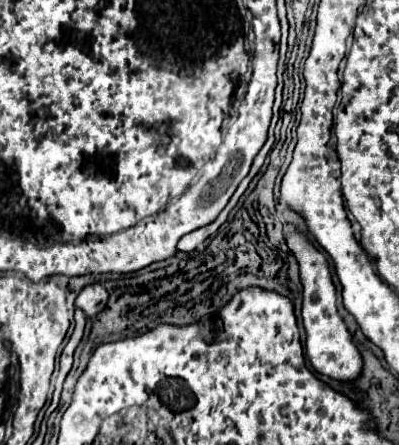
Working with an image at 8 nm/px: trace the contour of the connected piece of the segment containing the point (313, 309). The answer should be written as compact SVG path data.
M292 232L286 238L290 250L296 254L300 262L300 278L304 284L304 302L302 302L302 320L306 328L306 356L310 364L320 372L336 380L354 380L360 376L362 358L358 348L352 344L350 332L342 322L336 310L336 290L332 284L328 260L324 254L316 252L316 248L298 232Z

